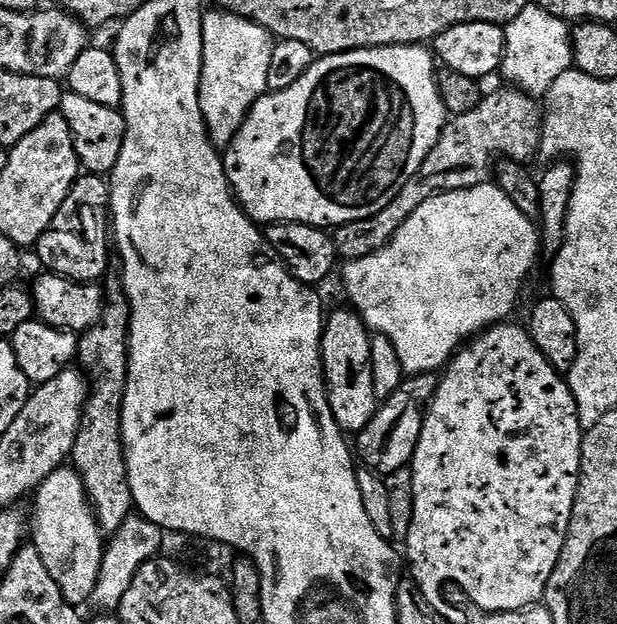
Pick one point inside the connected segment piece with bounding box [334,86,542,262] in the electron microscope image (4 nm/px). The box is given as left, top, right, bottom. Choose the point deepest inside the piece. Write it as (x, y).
(508, 122)

